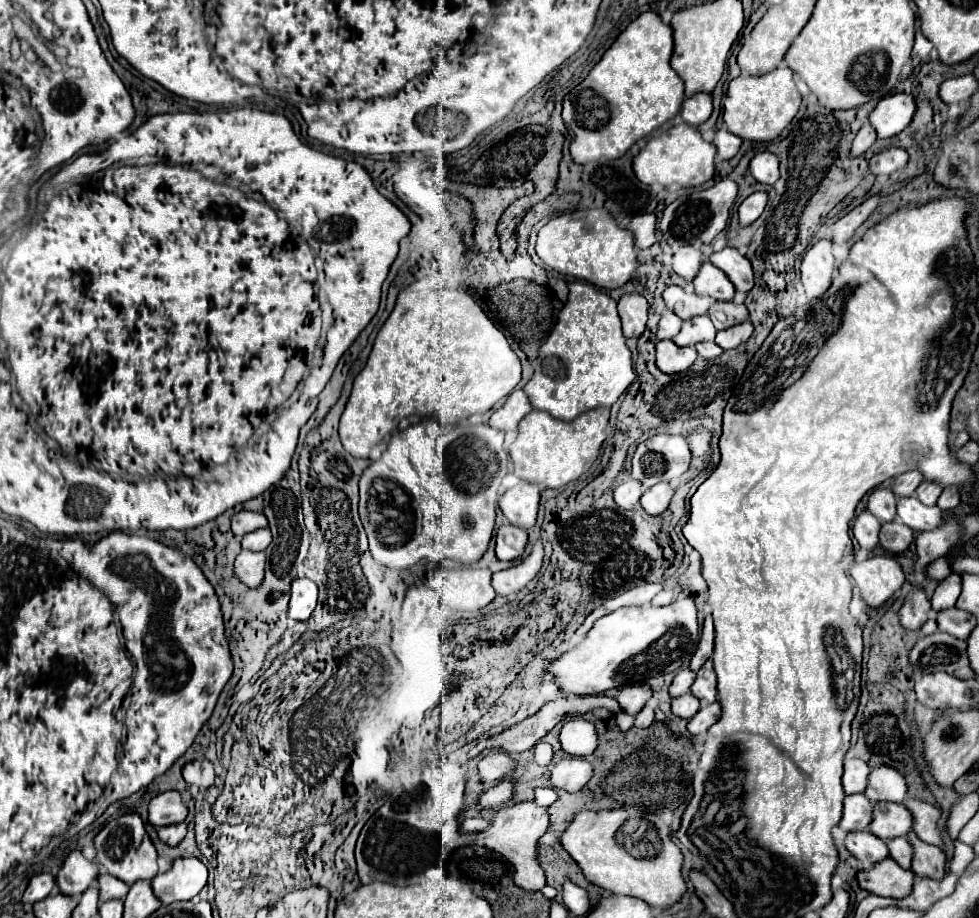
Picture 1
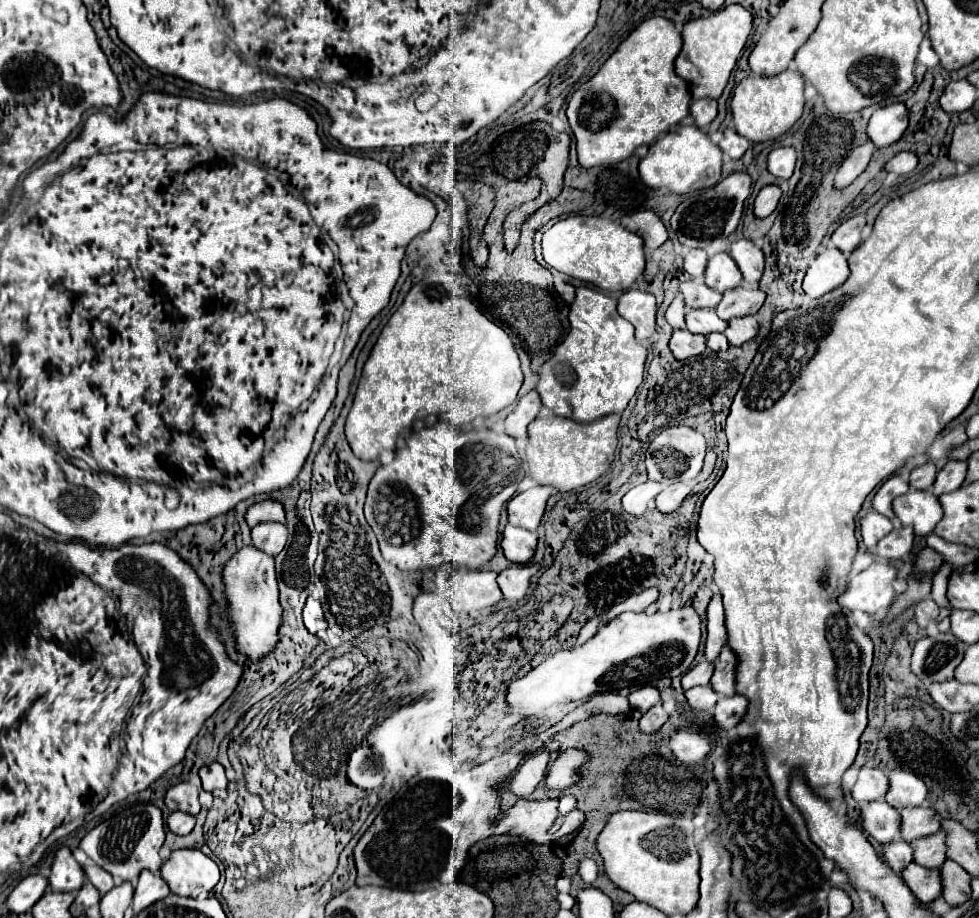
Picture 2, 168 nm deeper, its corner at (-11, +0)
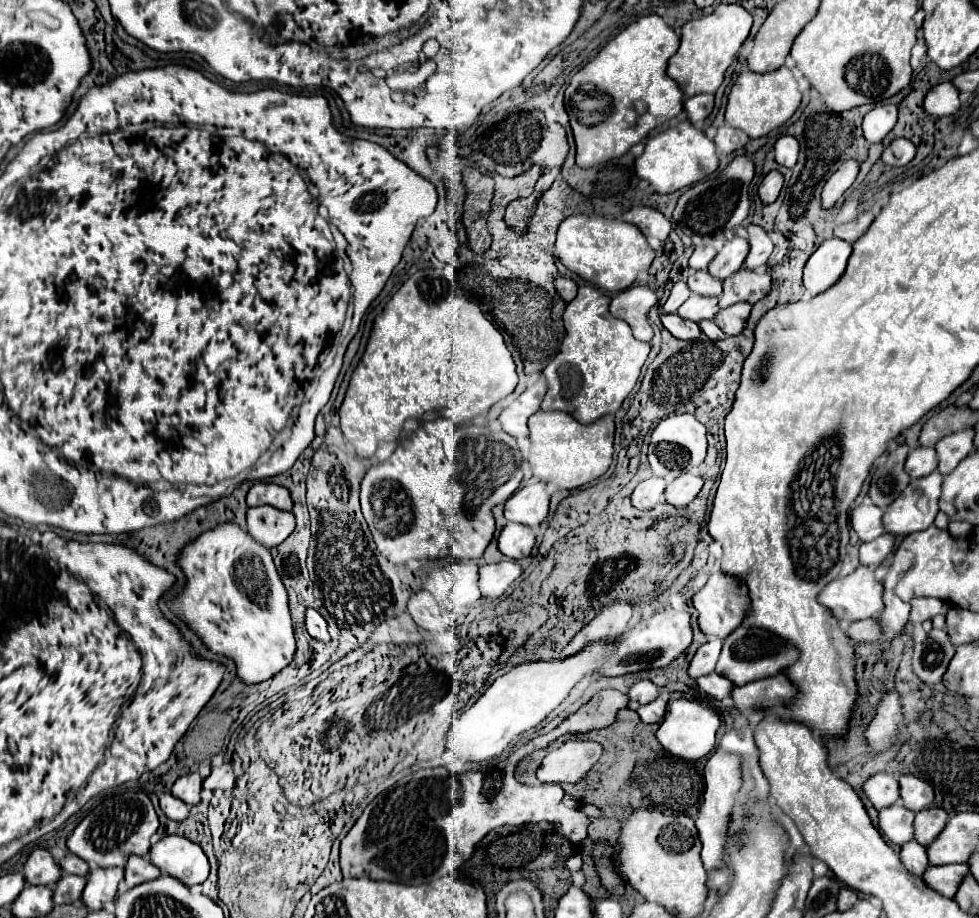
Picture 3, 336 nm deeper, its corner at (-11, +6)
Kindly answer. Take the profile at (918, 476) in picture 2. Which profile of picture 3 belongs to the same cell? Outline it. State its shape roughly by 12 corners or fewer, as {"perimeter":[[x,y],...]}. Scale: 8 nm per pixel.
{"perimeter":[[933,447],[909,453],[905,473],[921,479],[937,469]]}

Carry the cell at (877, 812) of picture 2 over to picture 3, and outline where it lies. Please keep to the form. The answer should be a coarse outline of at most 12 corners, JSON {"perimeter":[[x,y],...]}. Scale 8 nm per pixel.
{"perimeter":[[895,803],[879,811],[879,829],[891,843],[913,839],[909,809]]}

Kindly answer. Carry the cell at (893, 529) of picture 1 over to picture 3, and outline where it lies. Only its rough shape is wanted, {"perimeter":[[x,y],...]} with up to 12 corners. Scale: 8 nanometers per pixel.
{"perimeter":[[895,535],[863,543],[859,559],[867,567],[879,567],[895,551]]}

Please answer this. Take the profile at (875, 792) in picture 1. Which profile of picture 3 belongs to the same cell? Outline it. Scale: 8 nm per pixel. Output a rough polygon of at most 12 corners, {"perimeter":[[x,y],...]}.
{"perimeter":[[915,775],[899,777],[903,807],[933,803],[933,787]]}

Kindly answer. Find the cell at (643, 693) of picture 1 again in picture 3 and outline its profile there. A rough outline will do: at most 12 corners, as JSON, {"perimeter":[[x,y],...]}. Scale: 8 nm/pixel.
{"perimeter":[[637,681],[629,689],[629,699],[641,705],[659,697],[651,681]]}

